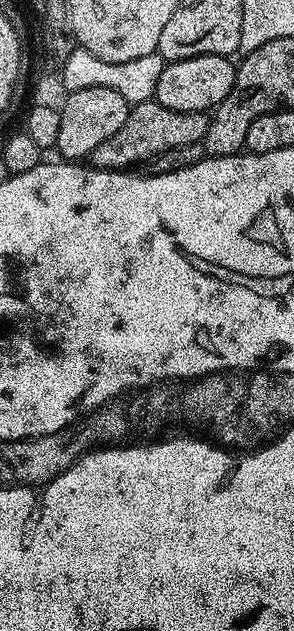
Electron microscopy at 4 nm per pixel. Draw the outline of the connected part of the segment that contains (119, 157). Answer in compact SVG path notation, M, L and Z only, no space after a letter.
M156 100L136 103L130 109L127 116L127 124L111 136L111 140L105 140L91 152L87 159L88 165L97 167L98 170L129 170L130 168L140 167L148 158L159 156L159 152L167 152L167 148L179 148L183 144L195 144L196 142L204 143L209 127L210 115L208 113L200 114L199 112L171 112L171 108L163 108Z

